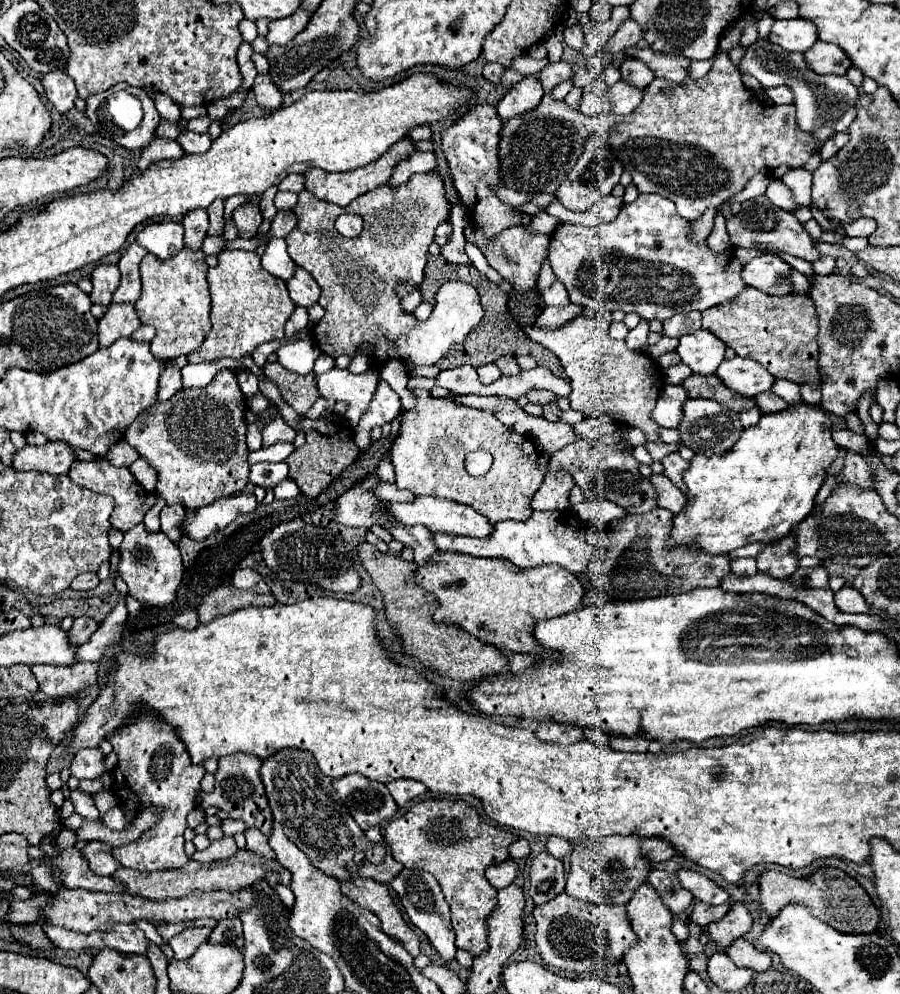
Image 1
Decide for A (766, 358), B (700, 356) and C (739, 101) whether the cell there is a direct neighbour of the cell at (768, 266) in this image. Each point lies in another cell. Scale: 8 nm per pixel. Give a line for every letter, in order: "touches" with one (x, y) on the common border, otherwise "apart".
A: touches (767, 293)
B: apart
C: apart

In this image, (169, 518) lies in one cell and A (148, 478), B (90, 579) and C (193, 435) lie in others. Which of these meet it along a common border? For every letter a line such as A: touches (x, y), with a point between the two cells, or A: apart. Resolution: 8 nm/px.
A: apart
B: apart
C: touches (177, 504)

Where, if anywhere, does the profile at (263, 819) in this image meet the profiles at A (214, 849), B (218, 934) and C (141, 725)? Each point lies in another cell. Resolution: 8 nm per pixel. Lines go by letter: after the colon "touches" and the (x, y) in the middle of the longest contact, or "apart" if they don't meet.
A: apart
B: apart
C: touches (195, 799)

